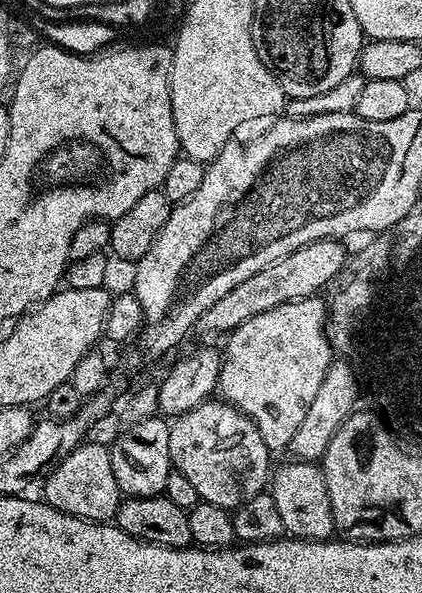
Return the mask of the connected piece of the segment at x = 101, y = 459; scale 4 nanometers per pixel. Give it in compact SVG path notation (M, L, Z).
M104 442L79 443L72 453L62 456L54 463L52 470L45 476L41 498L50 507L60 509L69 515L81 519L90 519L93 523L105 523L118 514L118 505L124 496L116 485L116 473L112 473L110 448Z

